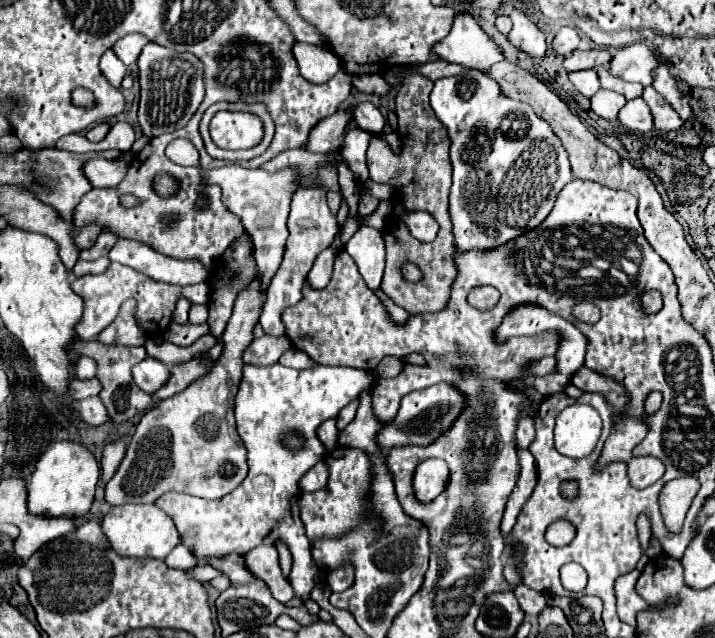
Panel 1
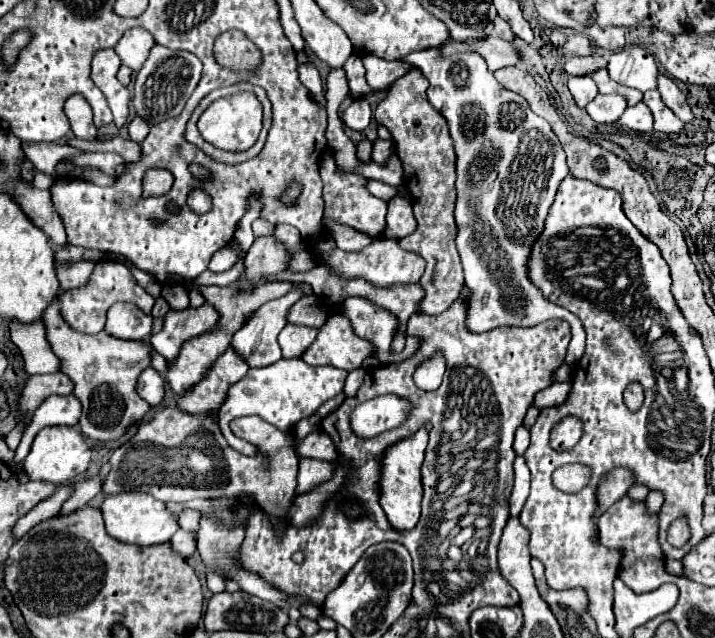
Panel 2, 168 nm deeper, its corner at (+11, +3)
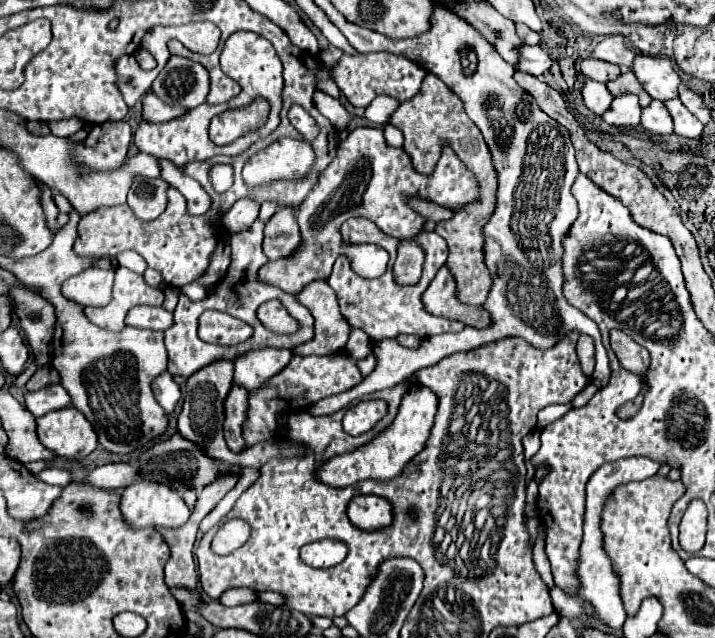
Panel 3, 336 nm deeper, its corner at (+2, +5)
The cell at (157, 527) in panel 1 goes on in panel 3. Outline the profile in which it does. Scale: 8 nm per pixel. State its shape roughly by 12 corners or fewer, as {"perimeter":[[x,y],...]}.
{"perimeter":[[158,482],[130,484],[120,512],[130,528],[178,528],[182,496]]}

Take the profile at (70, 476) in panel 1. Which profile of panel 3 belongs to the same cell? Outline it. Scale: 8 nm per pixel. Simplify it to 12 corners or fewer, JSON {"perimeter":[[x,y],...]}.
{"perimeter":[[74,406],[36,422],[40,442],[80,462],[98,444]]}

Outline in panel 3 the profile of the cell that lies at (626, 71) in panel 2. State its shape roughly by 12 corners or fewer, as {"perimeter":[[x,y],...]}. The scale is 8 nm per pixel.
{"perimeter":[[638,54],[632,66],[656,100],[678,96],[680,76],[666,56]]}

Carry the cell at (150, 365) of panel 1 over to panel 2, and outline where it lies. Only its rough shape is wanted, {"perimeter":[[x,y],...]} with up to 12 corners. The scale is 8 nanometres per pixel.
{"perimeter":[[153,368],[141,372],[137,394],[151,406],[165,398],[165,380]]}

